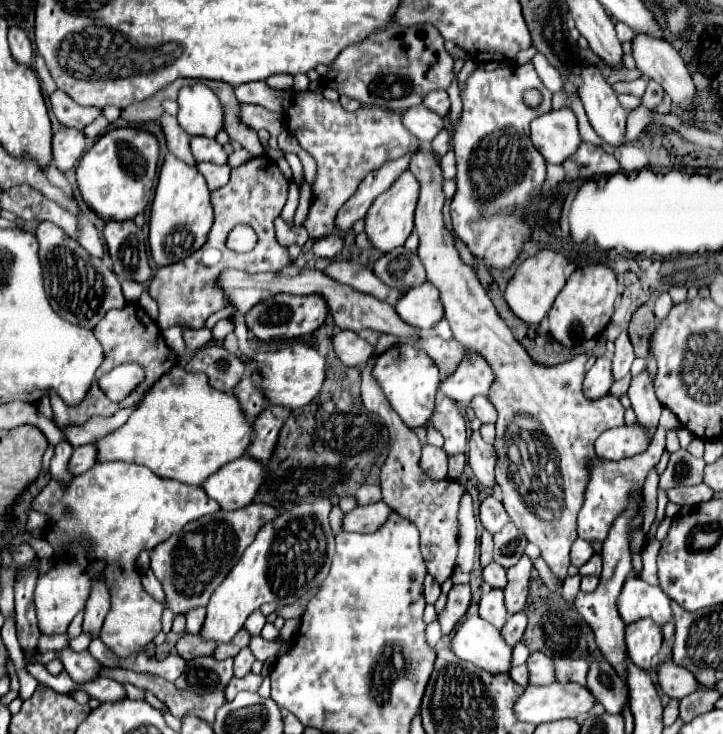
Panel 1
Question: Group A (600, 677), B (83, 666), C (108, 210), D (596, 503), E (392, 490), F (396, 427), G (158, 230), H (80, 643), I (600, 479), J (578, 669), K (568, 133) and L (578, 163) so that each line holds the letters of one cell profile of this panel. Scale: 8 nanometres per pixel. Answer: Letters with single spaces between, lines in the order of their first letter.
A
B
C
D I
E F
G
H
J
K
L

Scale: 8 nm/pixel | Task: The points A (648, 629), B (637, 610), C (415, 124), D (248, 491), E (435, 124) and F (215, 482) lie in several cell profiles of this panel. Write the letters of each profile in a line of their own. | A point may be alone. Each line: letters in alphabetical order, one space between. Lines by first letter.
A
B
C E
D F

